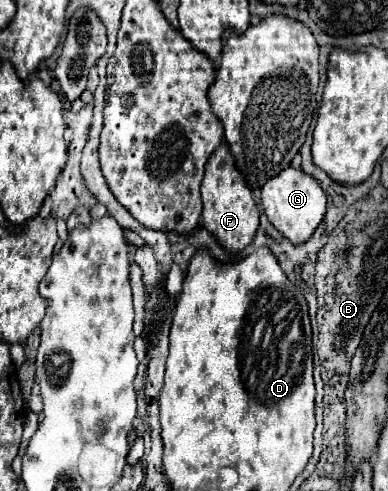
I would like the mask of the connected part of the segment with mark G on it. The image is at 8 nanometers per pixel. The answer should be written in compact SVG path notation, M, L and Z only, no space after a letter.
M292 166L284 168L276 180L268 180L262 188L262 208L268 216L270 224L292 244L304 244L314 230L320 226L326 214L326 194L320 188L320 182L302 170L294 170Z

